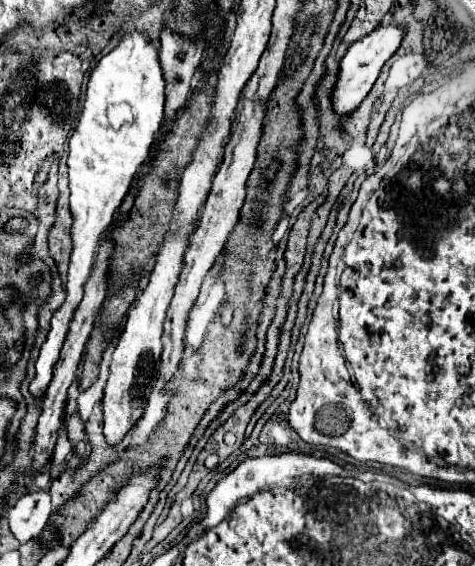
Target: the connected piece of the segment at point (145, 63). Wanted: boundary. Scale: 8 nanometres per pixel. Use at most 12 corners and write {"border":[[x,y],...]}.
{"border":[[128,33],[94,67],[70,137],[66,303],[36,361],[52,379],[112,223],[164,119],[158,47]]}

